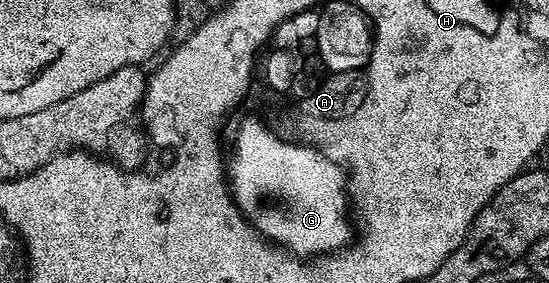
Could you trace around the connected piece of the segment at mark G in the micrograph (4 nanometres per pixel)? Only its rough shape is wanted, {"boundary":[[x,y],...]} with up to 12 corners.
{"boundary":[[243,119],[241,214],[302,260],[355,234],[345,171]]}

